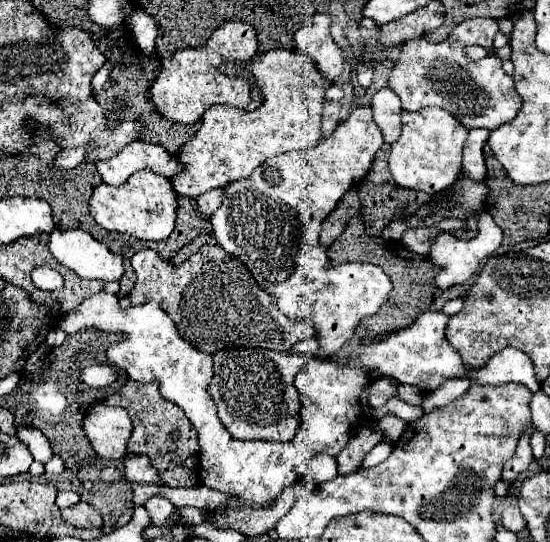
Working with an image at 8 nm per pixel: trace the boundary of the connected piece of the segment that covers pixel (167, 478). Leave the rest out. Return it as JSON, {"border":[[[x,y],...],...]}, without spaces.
{"border":[[[126,381],[126,385],[118,393],[104,399],[104,403],[122,407],[130,413],[134,431],[128,441],[128,453],[148,455],[152,465],[158,469],[160,479],[170,487],[194,487],[196,485],[194,471],[184,467],[184,459],[188,459],[192,453],[198,453],[196,431],[192,423],[186,419],[186,415],[174,403],[164,401],[164,397],[160,395],[160,385]]]}

